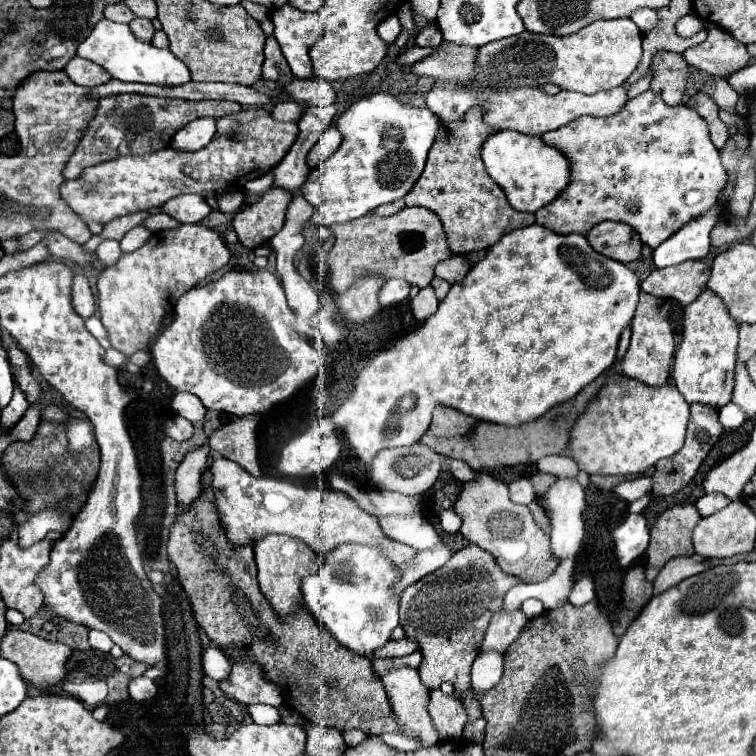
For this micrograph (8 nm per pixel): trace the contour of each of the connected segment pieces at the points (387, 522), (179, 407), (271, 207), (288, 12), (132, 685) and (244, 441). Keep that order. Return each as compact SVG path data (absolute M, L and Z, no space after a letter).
M421 514L385 516L385 518L379 518L379 524L389 538L409 544L415 550L429 550L429 548L435 548L441 544L437 530Z
M175 392L173 400L171 400L171 408L179 416L187 418L189 422L201 422L205 418L205 414L207 414L201 400L197 396L189 394L189 392Z
M275 188L257 204L239 212L233 220L239 242L247 248L257 248L265 240L271 240L285 224L285 212L291 198L293 196L287 190Z
M291 4L273 10L271 20L279 46L313 46L323 34L323 24L317 14L297 10Z
M139 676L139 678L133 678L129 682L129 696L131 700L135 702L145 702L145 700L151 700L155 698L157 694L157 686L153 680L145 678L145 676Z
M257 416L237 418L209 436L209 446L219 456L237 462L251 476L263 476L257 462Z

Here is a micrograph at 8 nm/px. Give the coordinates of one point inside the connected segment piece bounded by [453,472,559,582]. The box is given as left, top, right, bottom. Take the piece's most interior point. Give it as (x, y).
(490, 520)

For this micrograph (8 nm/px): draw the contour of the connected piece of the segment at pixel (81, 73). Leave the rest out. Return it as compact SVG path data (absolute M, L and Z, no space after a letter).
M75 56L75 58L65 66L65 72L67 72L67 76L69 76L75 84L79 84L79 86L89 86L89 88L99 86L99 84L105 84L105 82L111 80L111 76L109 76L109 72L105 72L105 68L101 68L101 66L95 64L95 62L89 62L89 60L85 60L85 58L79 58L79 56Z

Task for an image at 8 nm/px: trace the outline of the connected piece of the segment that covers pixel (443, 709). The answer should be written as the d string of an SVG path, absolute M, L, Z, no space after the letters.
M431 690L427 708L441 740L461 738L463 726L467 724L467 714L457 696L447 696L441 690Z

